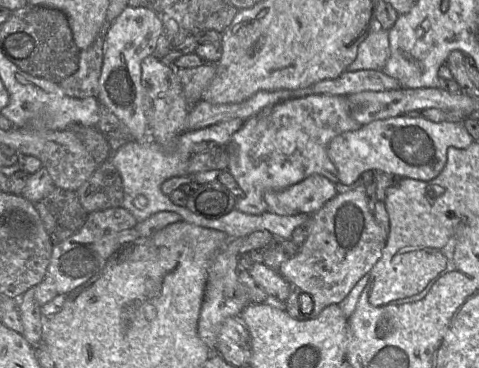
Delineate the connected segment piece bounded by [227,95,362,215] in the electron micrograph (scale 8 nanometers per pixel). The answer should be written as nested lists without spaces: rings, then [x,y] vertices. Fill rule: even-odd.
[[[309,95],[285,100],[247,119],[232,135],[229,144],[227,170],[244,192],[243,197],[237,198],[235,209],[246,214],[263,214],[267,212],[263,198],[265,191],[282,191],[313,174],[338,183],[338,172],[327,155],[327,146],[337,135],[358,130],[361,126],[349,113],[347,96],[337,95]]]

